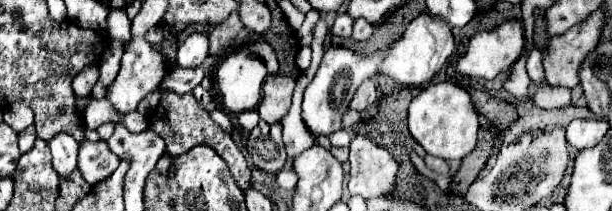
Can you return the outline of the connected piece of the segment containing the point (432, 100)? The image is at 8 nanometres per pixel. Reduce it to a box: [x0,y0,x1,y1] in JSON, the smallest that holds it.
[409,81,479,161]

